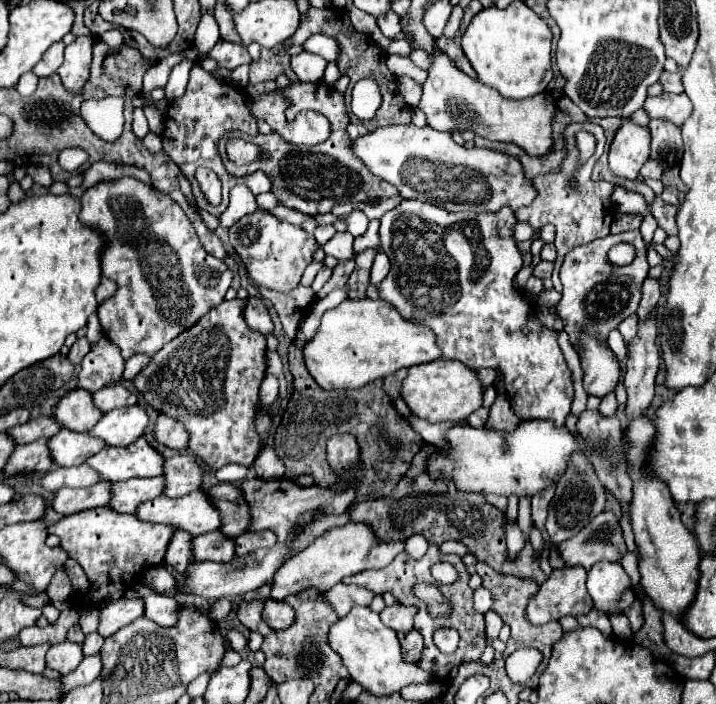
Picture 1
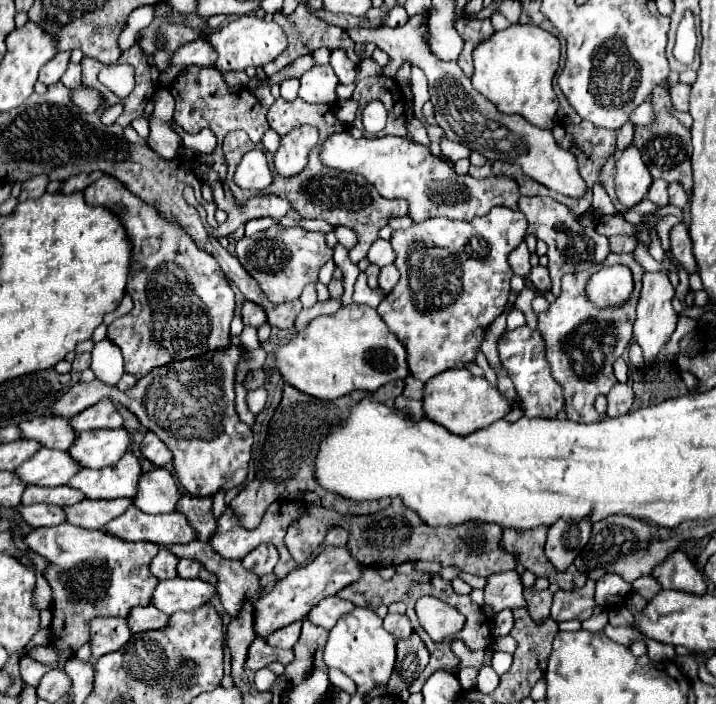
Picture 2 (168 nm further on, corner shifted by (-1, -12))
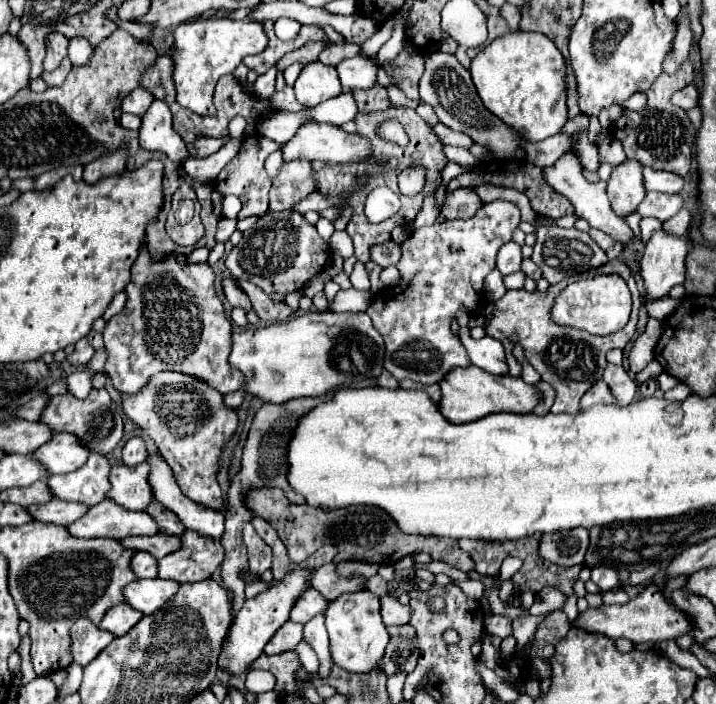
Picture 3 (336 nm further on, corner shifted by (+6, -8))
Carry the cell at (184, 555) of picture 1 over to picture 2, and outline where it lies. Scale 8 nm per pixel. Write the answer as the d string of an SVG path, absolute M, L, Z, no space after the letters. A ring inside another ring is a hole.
M160 548L160 552L154 556L154 560L150 564L150 570L158 580L168 580L168 578L178 576L176 564L178 564L178 556L174 556L166 548Z

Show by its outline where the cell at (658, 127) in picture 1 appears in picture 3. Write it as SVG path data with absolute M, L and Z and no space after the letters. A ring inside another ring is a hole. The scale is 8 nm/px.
M687 58L681 68L675 74L663 74L659 76L653 86L645 92L647 94L647 106L639 112L623 108L623 114L619 120L613 122L613 134L621 134L621 144L625 148L625 154L629 160L637 160L643 166L655 168L655 170L669 170L679 176L685 176L691 168L691 148L695 140L695 126L691 124L687 112L683 108L677 108L671 104L671 94L691 84L695 78L693 62Z

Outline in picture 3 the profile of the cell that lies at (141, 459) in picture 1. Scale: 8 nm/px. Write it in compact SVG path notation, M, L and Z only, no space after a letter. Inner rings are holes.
M91 454L79 470L69 474L49 476L47 486L53 492L53 496L61 500L93 506L93 504L99 504L111 488L107 480L109 470L111 470L111 464L107 462L105 456Z

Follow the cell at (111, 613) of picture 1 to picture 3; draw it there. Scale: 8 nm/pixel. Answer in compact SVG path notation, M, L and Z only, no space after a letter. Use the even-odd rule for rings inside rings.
M79 618L71 626L71 656L79 666L87 666L105 646L113 642L113 634L99 630L91 620Z

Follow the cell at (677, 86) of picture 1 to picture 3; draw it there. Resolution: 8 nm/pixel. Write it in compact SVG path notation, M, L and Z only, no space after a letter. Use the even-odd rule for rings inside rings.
M689 84L689 86L685 86L683 90L675 92L671 100L673 100L673 104L677 104L677 106L681 106L681 108L689 110L689 108L697 106L697 100L699 100L699 90L697 90L693 84Z

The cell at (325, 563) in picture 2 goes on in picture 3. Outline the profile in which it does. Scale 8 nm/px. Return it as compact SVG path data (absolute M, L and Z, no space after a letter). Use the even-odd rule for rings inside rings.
M295 570L295 572L287 574L277 586L267 588L265 592L261 592L259 596L255 596L251 600L245 600L243 608L235 614L235 620L229 626L229 632L223 640L223 650L219 656L221 670L225 670L231 676L237 676L237 674L249 670L251 662L255 662L263 654L263 648L271 640L271 636L289 620L289 612L293 608L293 602L299 598L299 594L305 588L309 588L307 582L311 576L313 576L313 572Z

